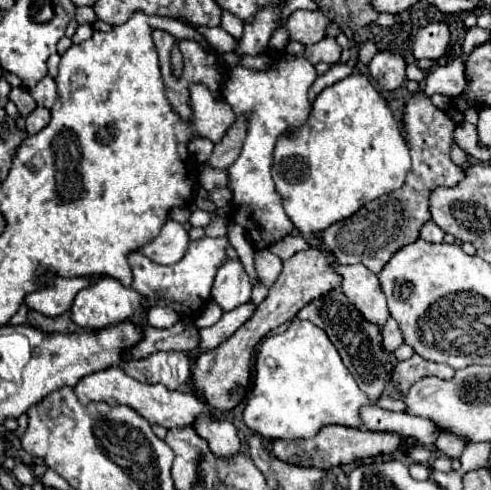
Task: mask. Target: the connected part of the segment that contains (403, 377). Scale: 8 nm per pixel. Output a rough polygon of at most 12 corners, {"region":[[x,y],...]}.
{"region":[[419,355],[397,363],[391,383],[407,393],[415,381],[451,379],[455,369]]}

